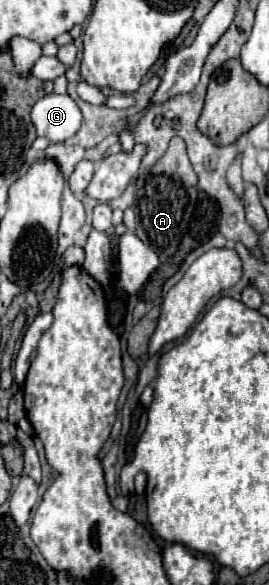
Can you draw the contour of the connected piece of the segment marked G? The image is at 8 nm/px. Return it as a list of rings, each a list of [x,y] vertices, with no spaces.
[[[51,93],[33,105],[31,121],[37,129],[37,135],[47,137],[49,143],[63,143],[79,131],[81,111],[67,93]]]

